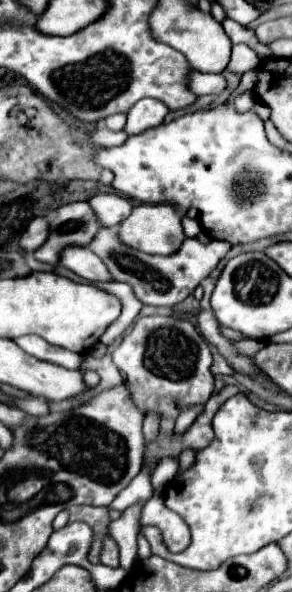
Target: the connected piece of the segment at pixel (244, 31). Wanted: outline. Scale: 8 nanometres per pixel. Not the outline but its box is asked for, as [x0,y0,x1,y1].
[222,18,272,62]

